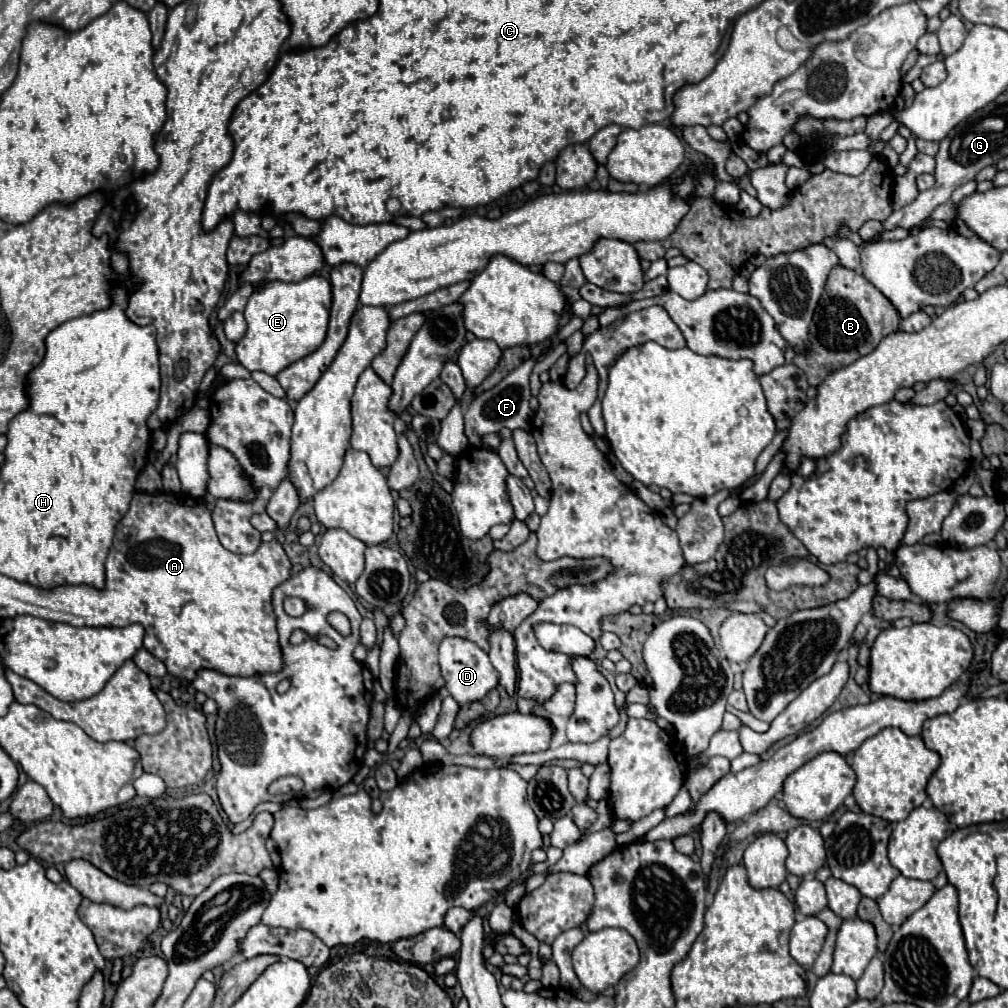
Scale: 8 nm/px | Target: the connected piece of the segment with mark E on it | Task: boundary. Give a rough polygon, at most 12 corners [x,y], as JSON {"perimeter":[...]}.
{"perimeter":[[269,282],[249,296],[235,344],[277,376],[327,334],[331,282]]}

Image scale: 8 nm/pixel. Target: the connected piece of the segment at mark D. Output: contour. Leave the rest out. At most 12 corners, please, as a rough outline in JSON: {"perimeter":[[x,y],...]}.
{"perimeter":[[445,638],[439,666],[459,706],[499,684],[489,656],[465,638]]}

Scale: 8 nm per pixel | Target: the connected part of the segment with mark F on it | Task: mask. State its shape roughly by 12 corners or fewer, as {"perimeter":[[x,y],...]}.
{"perimeter":[[525,360],[495,388],[473,398],[465,436],[483,446],[491,432],[529,430],[529,376]]}

